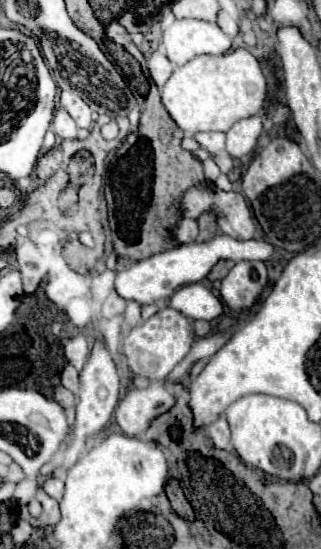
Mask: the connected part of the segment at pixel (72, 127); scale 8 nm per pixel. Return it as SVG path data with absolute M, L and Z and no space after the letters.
M60 112L58 116L54 118L54 128L56 128L56 134L60 138L76 138L78 136L78 126L72 118L60 118Z

